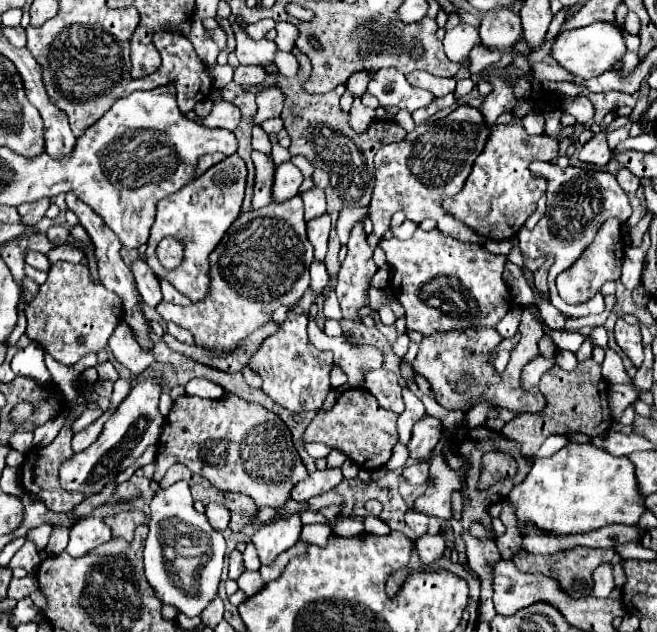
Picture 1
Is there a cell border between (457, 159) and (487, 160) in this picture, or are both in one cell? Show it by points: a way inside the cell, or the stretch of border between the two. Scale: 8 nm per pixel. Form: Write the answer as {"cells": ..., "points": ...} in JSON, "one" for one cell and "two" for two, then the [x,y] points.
{"cells":"two","points":[[447,198],[456,196],[463,189],[469,174],[472,172],[475,158],[485,148],[485,144],[489,139],[490,129]]}

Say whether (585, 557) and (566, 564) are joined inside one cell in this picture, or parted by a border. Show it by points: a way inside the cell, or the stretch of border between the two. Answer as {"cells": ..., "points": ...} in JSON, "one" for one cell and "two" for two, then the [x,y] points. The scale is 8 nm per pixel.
{"cells":"one","points":[[578,569]]}

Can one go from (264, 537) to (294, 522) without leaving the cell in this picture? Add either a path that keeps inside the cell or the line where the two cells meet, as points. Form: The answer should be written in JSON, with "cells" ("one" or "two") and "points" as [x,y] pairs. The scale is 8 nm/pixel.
{"cells":"one","points":[[279,528]]}

